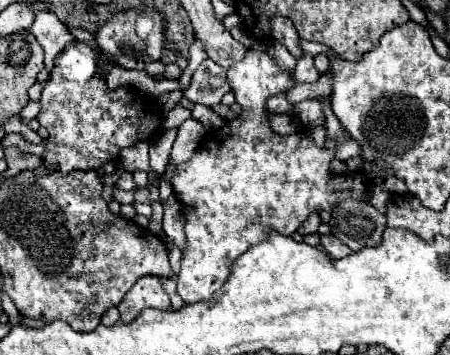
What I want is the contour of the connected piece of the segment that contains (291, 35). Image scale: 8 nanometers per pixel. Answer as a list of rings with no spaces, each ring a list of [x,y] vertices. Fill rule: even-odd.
[[[274,18],[272,22],[272,36],[274,40],[278,40],[282,46],[286,46],[286,50],[290,50],[290,54],[298,60],[304,56],[302,48],[300,48],[300,38],[292,26],[292,22],[288,18]]]

